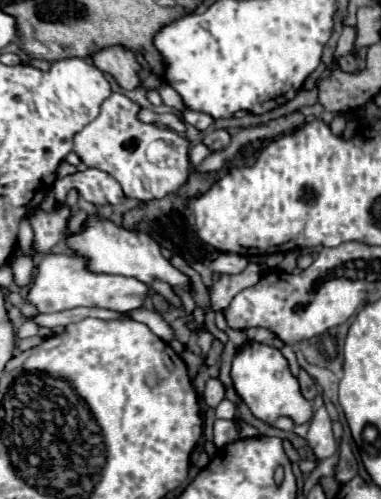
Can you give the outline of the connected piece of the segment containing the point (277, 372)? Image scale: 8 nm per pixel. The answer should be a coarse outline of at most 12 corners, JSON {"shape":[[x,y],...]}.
{"shape":[[246,343],[230,377],[268,425],[312,417],[278,349]]}

